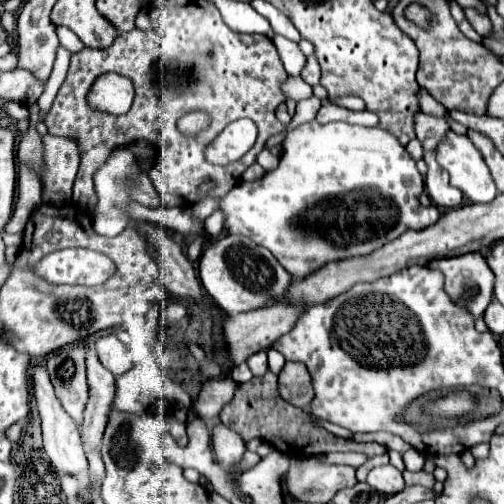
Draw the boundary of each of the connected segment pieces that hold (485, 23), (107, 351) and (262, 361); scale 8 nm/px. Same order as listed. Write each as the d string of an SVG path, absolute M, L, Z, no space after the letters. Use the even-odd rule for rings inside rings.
M463 9L465 11L465 17L467 21L473 25L473 29L479 33L479 35L487 35L487 31L491 29L491 23L487 17L483 17L477 9Z
M103 335L95 341L95 351L105 369L109 369L115 377L123 375L133 367L127 347L115 335Z
M259 351L247 359L247 365L253 375L263 375L267 371L267 353Z

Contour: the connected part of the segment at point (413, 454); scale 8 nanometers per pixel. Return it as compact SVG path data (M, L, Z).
M409 449L409 451L403 453L403 463L405 463L405 467L407 467L409 471L419 471L419 469L423 469L425 457L419 455L415 449Z

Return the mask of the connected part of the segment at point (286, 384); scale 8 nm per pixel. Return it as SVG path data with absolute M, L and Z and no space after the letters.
M285 363L283 371L277 375L279 377L279 395L295 405L295 407L309 407L313 399L313 387L311 387L311 375L303 367L303 363Z

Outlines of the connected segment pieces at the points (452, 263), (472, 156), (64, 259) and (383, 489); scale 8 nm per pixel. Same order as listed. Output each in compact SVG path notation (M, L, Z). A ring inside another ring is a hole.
M481 253L435 259L431 269L441 269L445 275L445 291L461 307L467 307L473 317L485 313L493 297L493 273Z
M449 129L435 151L439 165L449 171L451 183L459 187L471 203L493 201L497 187L487 171L487 165L483 163L481 153L467 135L459 135Z
M63 249L43 257L33 273L51 283L101 285L115 273L115 265L109 257L97 251Z
M391 463L371 469L369 477L367 477L367 483L387 497L391 497L395 493L401 493L405 489L405 479L403 479L401 471L395 469Z

